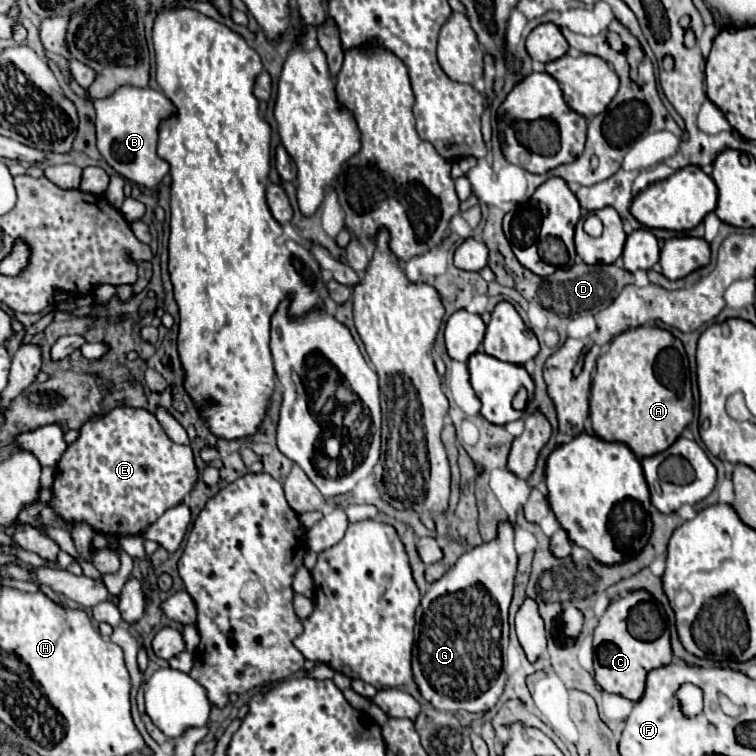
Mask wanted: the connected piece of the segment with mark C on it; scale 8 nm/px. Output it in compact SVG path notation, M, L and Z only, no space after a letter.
M634 590L634 592L628 592L620 598L612 600L610 606L606 608L606 612L600 616L598 626L594 630L594 678L596 678L596 682L606 692L622 694L622 696L630 698L632 702L642 698L646 674L654 668L660 668L660 666L666 666L672 662L672 648L670 648L670 632L668 630L652 642L636 640L628 632L626 620L628 620L630 610L638 602L650 602L650 594L646 590Z

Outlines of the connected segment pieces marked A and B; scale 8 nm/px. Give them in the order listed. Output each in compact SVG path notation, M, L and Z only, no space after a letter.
M638 326L618 334L596 362L590 394L594 434L608 442L624 442L636 458L654 456L682 434L692 420L688 358L682 342L658 326Z
M122 86L110 98L92 100L96 108L96 134L98 134L98 150L102 158L112 166L120 176L154 188L162 182L162 178L170 172L170 164L156 154L158 128L162 120L176 114L174 104L166 98L164 92L152 88L134 88Z

